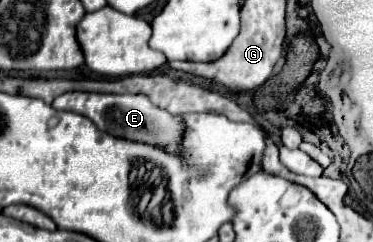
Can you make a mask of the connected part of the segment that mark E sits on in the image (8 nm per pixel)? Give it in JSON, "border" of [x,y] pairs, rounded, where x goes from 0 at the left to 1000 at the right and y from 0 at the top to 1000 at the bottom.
{"border":[[[190,376],[169,384],[142,417],[142,442],[158,459],[196,459],[239,483],[265,541],[367,583],[367,591],[410,591],[410,607],[448,616],[464,640],[480,640],[480,574],[491,574],[491,492],[485,475],[458,475],[432,442],[416,442],[405,409],[389,393],[287,393],[287,384],[223,384]]]}

